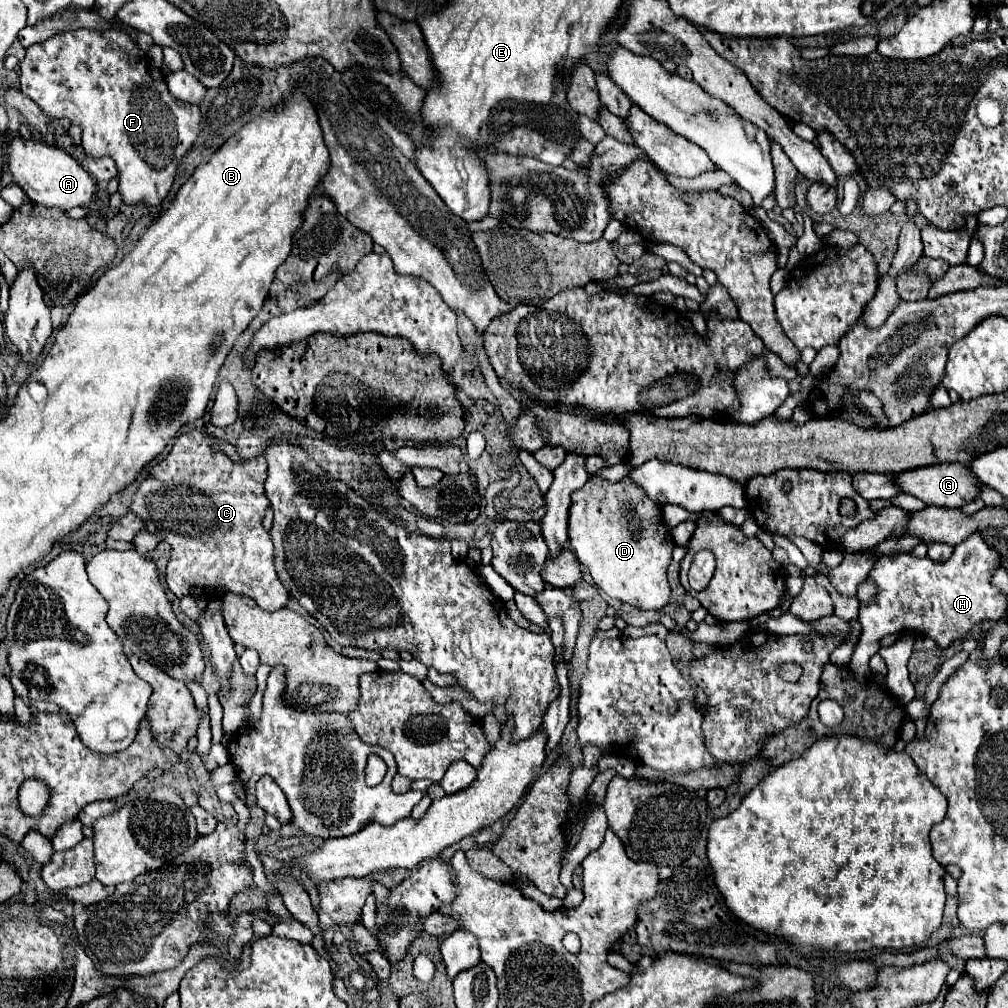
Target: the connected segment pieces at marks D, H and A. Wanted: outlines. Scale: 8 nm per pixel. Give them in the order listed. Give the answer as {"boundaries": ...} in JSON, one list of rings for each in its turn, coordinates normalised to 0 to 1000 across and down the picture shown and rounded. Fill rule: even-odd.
{"boundaries":[[[[586,471],[578,485],[566,489],[566,503],[564,503],[564,539],[576,557],[582,563],[588,576],[604,590],[618,598],[624,598],[632,604],[658,604],[664,596],[664,576],[662,576],[662,563],[666,559],[666,547],[670,543],[666,525],[660,521],[656,503],[648,499],[640,487],[628,479],[624,473],[618,477],[606,479],[596,475],[594,471]]],[[[965,529],[947,541],[947,549],[936,559],[928,559],[922,553],[912,555],[902,549],[874,553],[862,568],[862,574],[872,582],[872,588],[866,598],[852,604],[856,628],[842,658],[848,674],[856,678],[856,674],[862,671],[863,653],[871,647],[872,636],[882,628],[906,624],[924,632],[932,640],[943,640],[947,634],[955,634],[969,618],[977,614],[991,616],[999,606],[999,592],[995,586],[981,580],[985,566],[991,561],[991,547],[979,543],[971,529]]],[[[13,134],[7,146],[7,166],[13,172],[13,180],[33,201],[68,209],[72,205],[86,205],[96,197],[96,184],[76,162],[76,158],[57,146],[49,146],[39,138],[23,138],[21,134]]]]}

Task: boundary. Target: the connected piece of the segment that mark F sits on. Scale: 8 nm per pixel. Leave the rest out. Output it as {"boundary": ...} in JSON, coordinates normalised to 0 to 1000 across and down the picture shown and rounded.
{"boundary":[[[110,23],[110,29],[78,29],[55,35],[43,43],[31,45],[21,63],[21,92],[39,104],[47,116],[64,116],[80,126],[82,148],[88,156],[108,154],[118,166],[118,191],[122,201],[160,203],[170,188],[174,166],[197,134],[199,110],[195,104],[174,98],[162,78],[152,78],[144,51],[122,29]]]}

